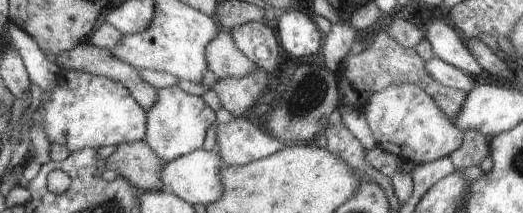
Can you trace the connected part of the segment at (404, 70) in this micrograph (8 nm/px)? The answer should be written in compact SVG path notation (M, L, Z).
M382 30L369 47L365 47L358 54L350 53L341 62L341 67L336 73L340 103L343 106L351 105L357 107L357 109L363 109L372 94L380 92L386 86L413 84L426 91L427 95L430 95L436 100L438 106L448 116L454 118L462 110L468 93L463 90L456 90L455 88L441 85L438 81L435 81L426 70L425 62L421 56L416 55L415 48L406 48L399 45L388 34L387 30Z

